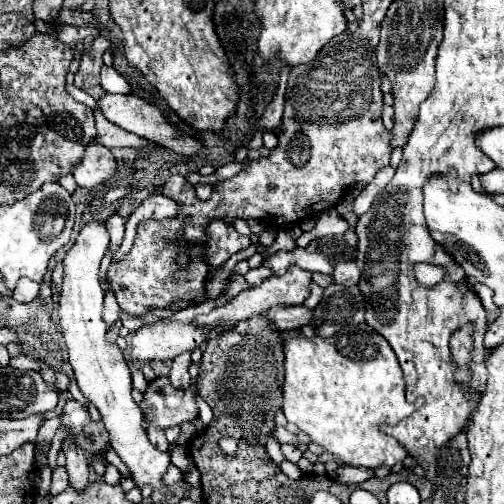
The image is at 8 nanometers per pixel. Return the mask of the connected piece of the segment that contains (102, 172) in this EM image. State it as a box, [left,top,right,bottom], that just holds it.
[72,142,116,188]

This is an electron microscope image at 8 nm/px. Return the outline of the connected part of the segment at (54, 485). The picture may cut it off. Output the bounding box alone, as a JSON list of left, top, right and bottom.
[50,467,68,496]

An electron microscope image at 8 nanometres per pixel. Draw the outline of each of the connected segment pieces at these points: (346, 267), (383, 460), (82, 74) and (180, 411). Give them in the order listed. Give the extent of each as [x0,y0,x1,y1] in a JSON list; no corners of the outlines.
[[332,260,360,286],[282,326,414,468],[74,36,110,98],[140,376,198,428]]

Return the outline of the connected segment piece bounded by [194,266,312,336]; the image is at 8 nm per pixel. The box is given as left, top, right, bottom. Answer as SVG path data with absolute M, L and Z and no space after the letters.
M292 266L288 268L288 272L284 276L270 276L266 278L260 286L256 288L250 288L250 290L244 290L240 292L234 300L214 308L210 314L206 316L198 316L194 320L194 324L198 326L212 326L214 330L210 332L210 336L216 336L216 334L222 334L222 332L228 332L232 326L236 326L240 320L248 320L252 316L258 316L258 314L264 314L268 312L270 308L274 306L292 306L292 304L302 304L308 294L310 294L310 280L312 280L312 274L306 272L306 270L300 270L298 266Z

